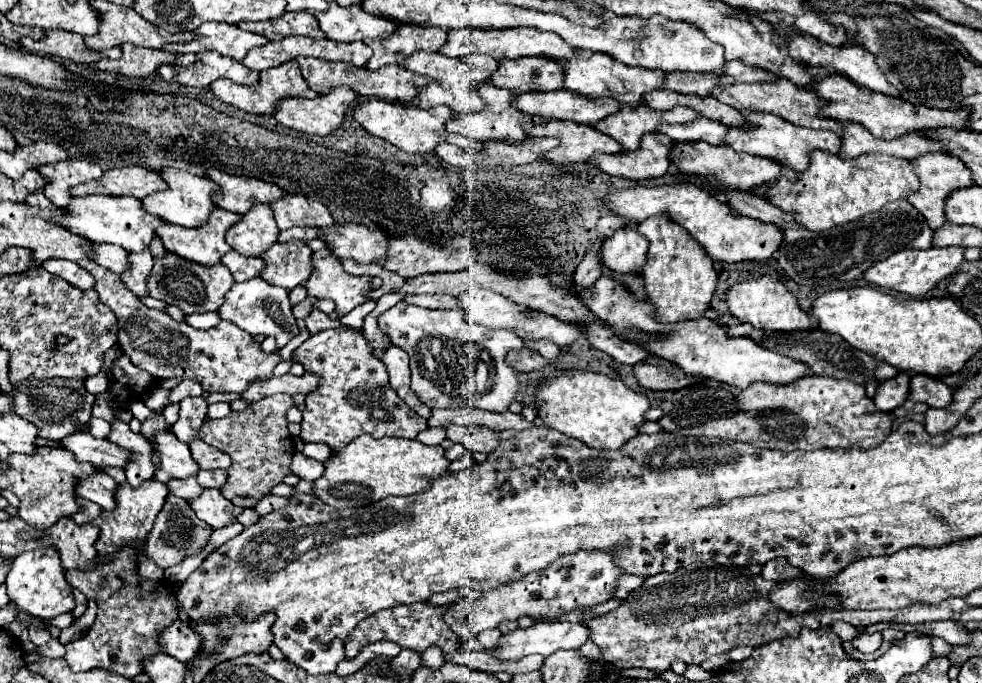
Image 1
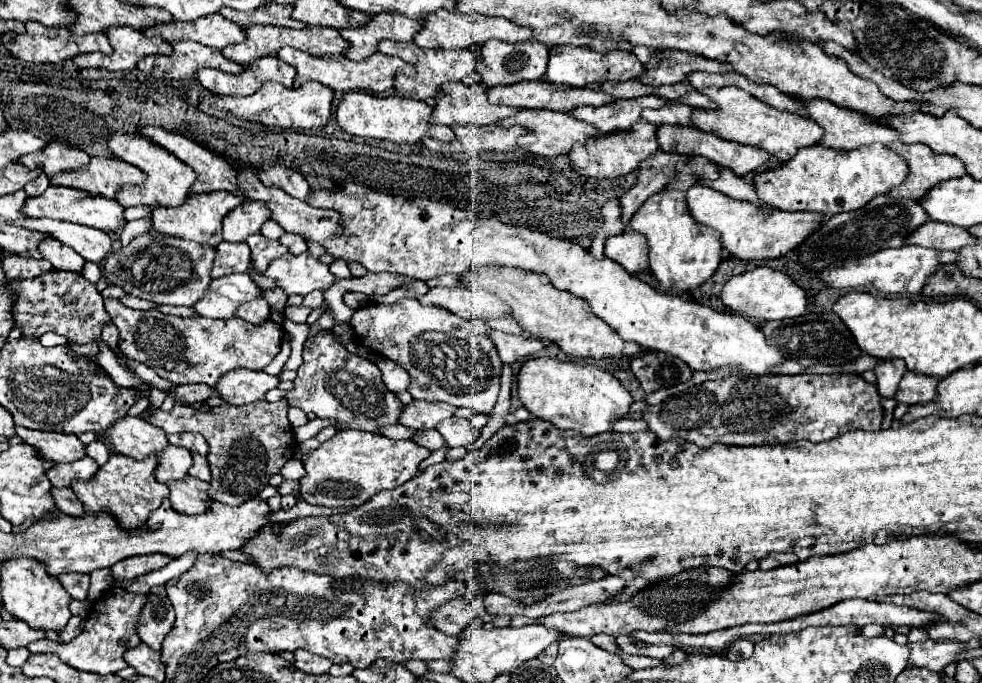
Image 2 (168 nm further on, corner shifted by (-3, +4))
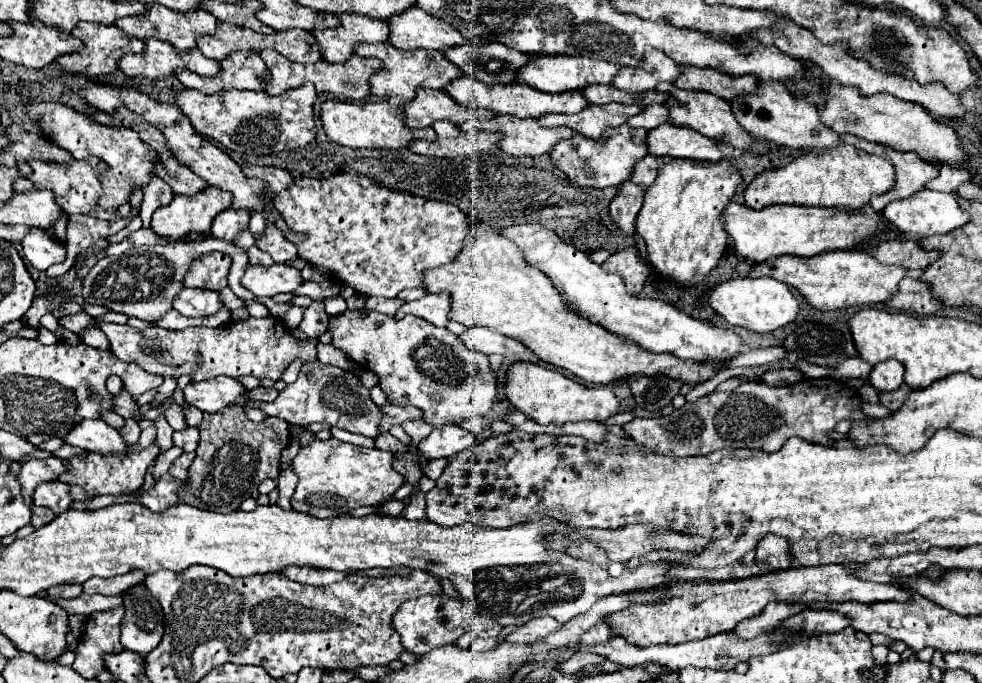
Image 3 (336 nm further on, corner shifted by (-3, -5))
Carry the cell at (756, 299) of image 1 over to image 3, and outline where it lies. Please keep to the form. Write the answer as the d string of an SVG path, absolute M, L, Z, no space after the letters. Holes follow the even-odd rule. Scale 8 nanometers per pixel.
M758 277L758 279L732 279L718 285L710 295L710 307L722 315L730 325L746 327L756 333L770 333L774 329L784 327L786 323L794 321L798 315L798 301L790 293L788 285L772 279L772 277Z

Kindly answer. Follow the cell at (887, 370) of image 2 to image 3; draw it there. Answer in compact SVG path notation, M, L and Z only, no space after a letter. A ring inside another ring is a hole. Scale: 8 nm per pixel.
M886 359L874 365L868 379L870 379L870 385L878 391L894 391L904 383L904 367L896 359Z

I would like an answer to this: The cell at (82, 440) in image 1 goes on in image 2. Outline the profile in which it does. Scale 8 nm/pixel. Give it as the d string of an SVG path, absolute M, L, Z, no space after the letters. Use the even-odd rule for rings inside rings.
M16 426L18 436L36 446L42 458L50 458L54 462L76 462L86 456L86 444L76 434L58 434L58 432L38 432Z

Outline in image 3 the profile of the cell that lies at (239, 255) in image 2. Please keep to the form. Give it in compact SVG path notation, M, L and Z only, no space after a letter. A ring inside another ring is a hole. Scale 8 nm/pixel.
M206 253L194 263L190 263L188 273L182 279L182 285L188 288L210 289L210 291L222 291L228 281L232 259L222 253Z

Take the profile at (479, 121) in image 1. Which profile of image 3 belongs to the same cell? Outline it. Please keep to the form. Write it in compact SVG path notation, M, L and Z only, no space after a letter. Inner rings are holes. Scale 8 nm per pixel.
M418 89L416 97L402 105L402 111L404 123L412 129L430 127L438 119L456 125L466 121L466 109L458 105L450 95L436 89Z

